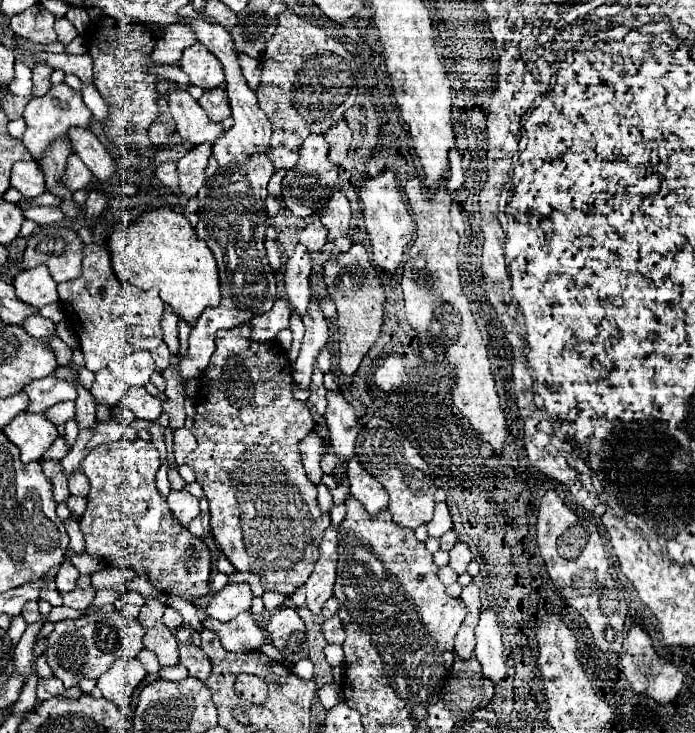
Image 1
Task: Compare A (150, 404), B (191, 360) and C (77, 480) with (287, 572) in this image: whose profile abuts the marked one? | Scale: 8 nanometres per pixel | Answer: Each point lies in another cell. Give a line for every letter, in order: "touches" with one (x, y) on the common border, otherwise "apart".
A: apart
B: touches (214, 343)
C: apart

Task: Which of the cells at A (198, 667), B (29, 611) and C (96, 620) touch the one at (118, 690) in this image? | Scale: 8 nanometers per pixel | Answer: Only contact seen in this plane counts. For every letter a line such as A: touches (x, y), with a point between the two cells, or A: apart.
A: apart
B: apart
C: touches (114, 662)

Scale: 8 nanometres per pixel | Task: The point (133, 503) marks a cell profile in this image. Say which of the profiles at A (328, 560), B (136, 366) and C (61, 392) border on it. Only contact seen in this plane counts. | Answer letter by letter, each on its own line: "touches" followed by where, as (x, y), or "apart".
A: apart
B: apart
C: apart

